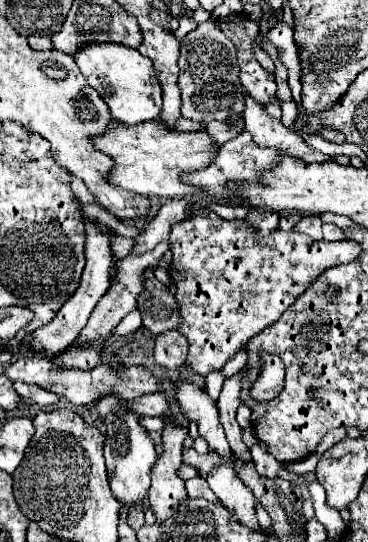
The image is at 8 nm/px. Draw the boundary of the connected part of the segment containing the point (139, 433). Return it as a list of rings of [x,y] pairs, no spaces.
[[[116,394],[102,396],[94,404],[94,408],[96,408],[98,418],[106,426],[104,458],[106,458],[106,466],[108,466],[108,474],[110,474],[110,488],[112,488],[114,496],[122,502],[122,506],[142,502],[148,488],[150,488],[150,474],[152,474],[154,462],[158,460],[158,454],[154,450],[154,442],[152,442],[148,430],[140,424],[142,416],[132,412],[128,408],[126,400],[118,398]]]

